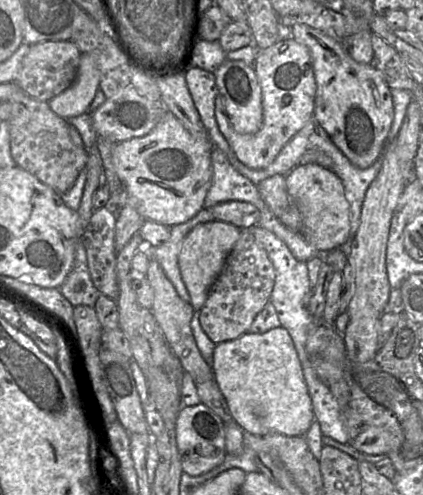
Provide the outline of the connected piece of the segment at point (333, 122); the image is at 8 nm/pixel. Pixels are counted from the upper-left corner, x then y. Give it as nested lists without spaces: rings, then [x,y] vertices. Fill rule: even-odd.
[[[294,24],[291,26],[291,36],[306,46],[311,55],[317,86],[314,106],[315,118],[352,165],[360,169],[368,168],[382,152],[384,154],[386,139],[394,119],[392,92],[383,74],[373,64],[356,62],[344,49],[341,41],[337,41],[308,25]]]

